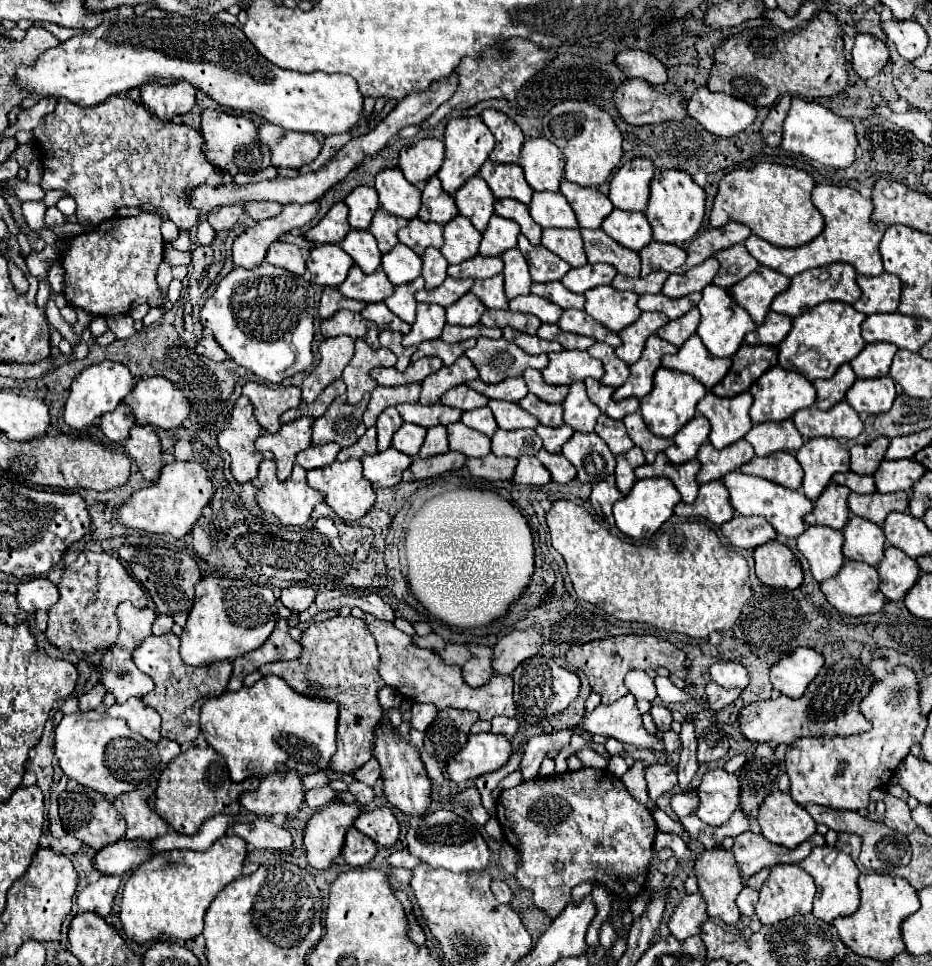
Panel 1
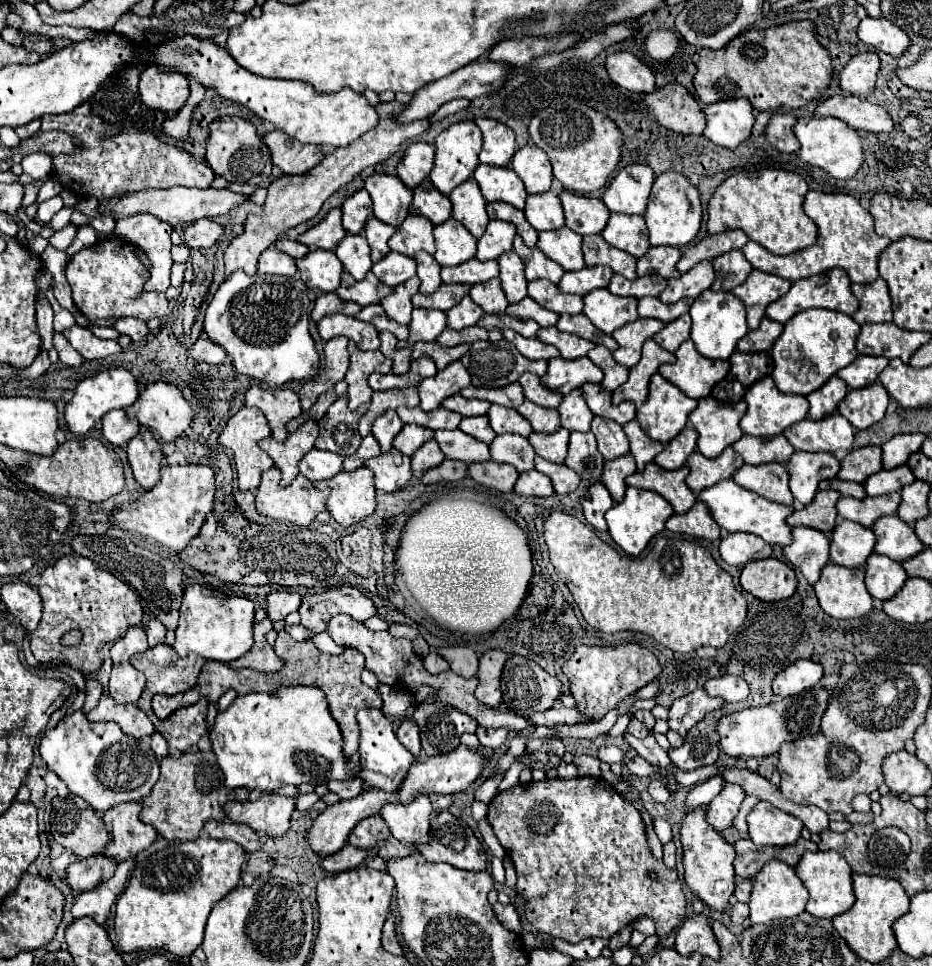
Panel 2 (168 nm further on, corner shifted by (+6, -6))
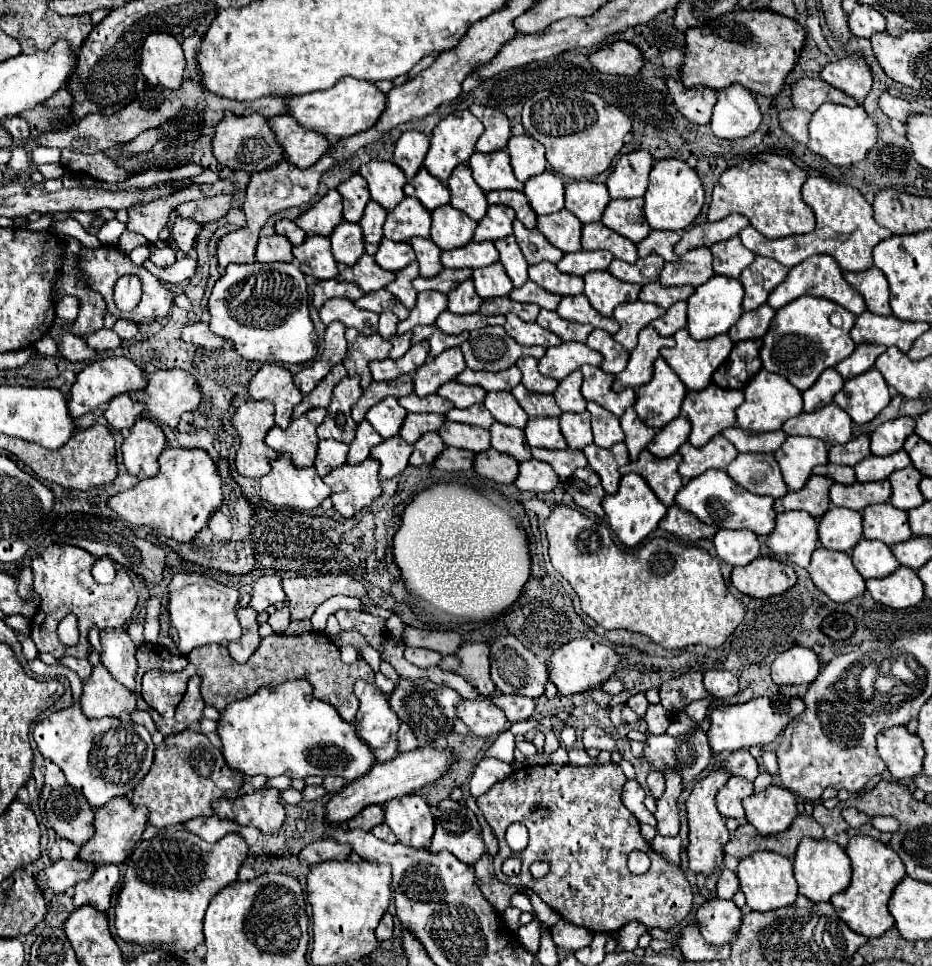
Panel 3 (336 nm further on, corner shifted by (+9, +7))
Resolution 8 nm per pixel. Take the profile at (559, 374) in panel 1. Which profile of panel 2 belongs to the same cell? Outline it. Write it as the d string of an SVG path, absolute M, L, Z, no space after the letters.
M554 357L554 359L548 359L548 371L540 381L544 387L566 395L572 389L582 387L584 383L600 383L602 371L588 357L580 357L572 361Z

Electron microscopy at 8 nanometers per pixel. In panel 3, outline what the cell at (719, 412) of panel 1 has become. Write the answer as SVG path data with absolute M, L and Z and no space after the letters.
M709 384L701 392L689 392L683 400L683 410L693 428L689 442L699 448L721 430L735 426L735 410L739 404L743 404L741 390L723 390Z

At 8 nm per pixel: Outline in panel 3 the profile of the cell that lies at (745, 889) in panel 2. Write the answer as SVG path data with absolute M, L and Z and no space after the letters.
M723 868L723 870L721 870L721 876L719 876L719 880L717 880L717 898L731 900L737 890L739 890L739 882L737 882L735 872Z

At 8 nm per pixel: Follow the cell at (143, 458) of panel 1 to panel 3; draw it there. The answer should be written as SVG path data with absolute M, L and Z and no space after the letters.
M139 418L121 446L123 464L127 472L137 476L139 480L155 476L159 472L157 460L163 448L165 434L161 426L149 418Z

